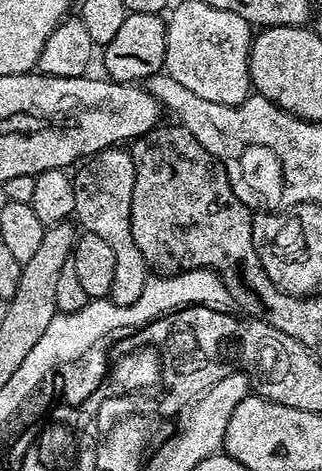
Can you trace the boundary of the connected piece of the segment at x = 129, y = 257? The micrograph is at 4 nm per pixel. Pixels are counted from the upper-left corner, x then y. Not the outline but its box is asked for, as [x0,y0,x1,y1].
[74,146,148,306]

